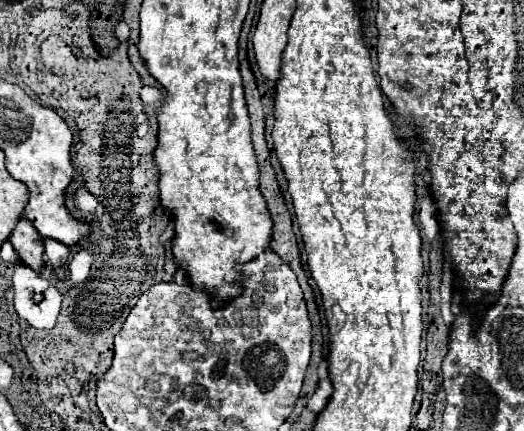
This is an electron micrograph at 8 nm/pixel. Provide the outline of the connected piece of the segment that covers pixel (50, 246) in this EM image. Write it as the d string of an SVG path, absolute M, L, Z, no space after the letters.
M44 239L44 249L46 249L48 263L56 269L58 277L60 277L60 279L64 279L70 249L68 249L68 247L64 247L64 243L60 243L60 241L50 241L50 239Z

